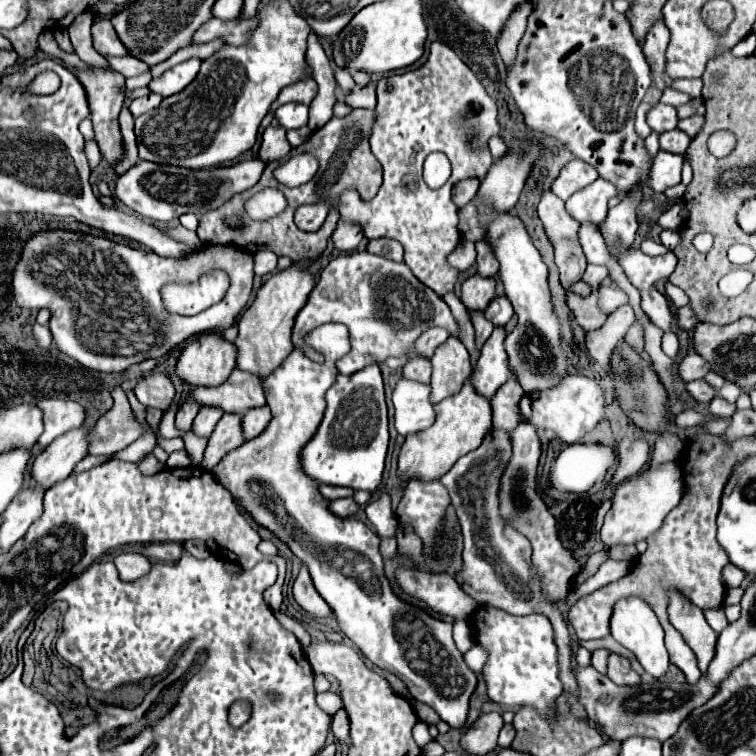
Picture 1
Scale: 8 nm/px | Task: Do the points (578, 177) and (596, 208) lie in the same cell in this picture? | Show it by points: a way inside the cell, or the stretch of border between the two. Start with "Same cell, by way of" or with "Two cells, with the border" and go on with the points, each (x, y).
Two cells, with the border (565, 201), (576, 192), (582, 190), (582, 188), (595, 182), (599, 177)

